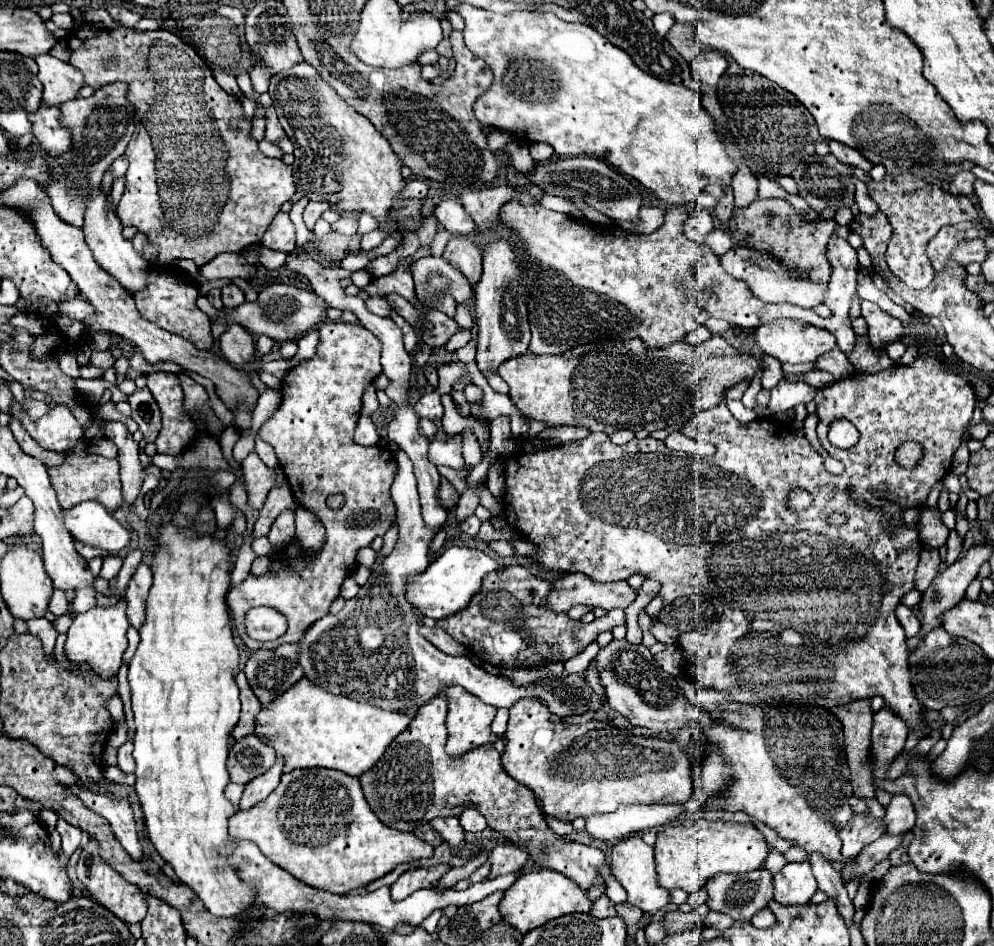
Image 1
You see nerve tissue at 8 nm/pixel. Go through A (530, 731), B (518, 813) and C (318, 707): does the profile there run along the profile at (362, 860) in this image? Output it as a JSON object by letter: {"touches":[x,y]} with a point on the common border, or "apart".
{"A":"apart","B":{"touches":[376,814]},"C":{"touches":[322,767]}}

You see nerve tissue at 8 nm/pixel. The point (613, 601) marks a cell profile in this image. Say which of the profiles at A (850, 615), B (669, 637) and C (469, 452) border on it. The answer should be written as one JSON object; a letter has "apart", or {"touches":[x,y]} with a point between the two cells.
{"A":{"touches":[594,580]},"B":"apart","C":"apart"}

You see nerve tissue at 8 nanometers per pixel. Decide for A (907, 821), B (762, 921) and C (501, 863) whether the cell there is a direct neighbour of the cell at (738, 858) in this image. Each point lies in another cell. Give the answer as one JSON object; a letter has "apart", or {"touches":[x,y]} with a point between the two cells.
{"A":"apart","B":"apart","C":"apart"}

